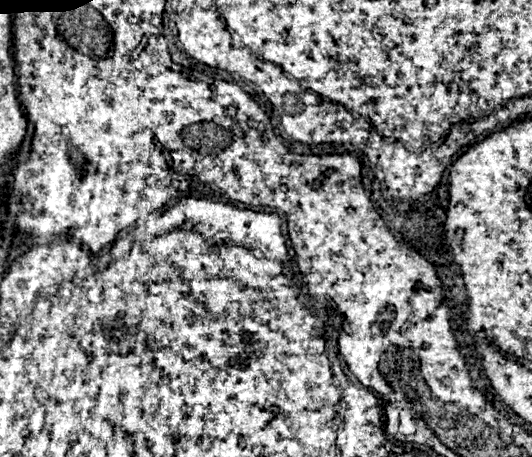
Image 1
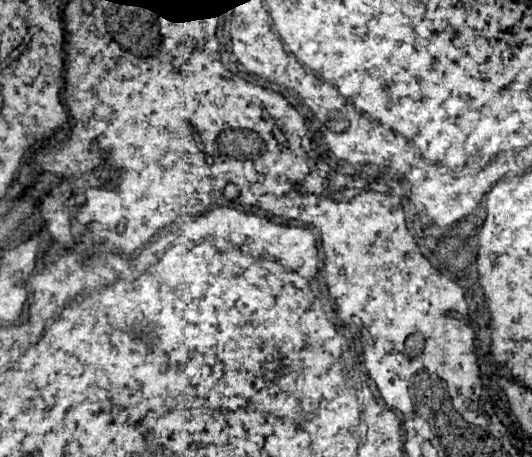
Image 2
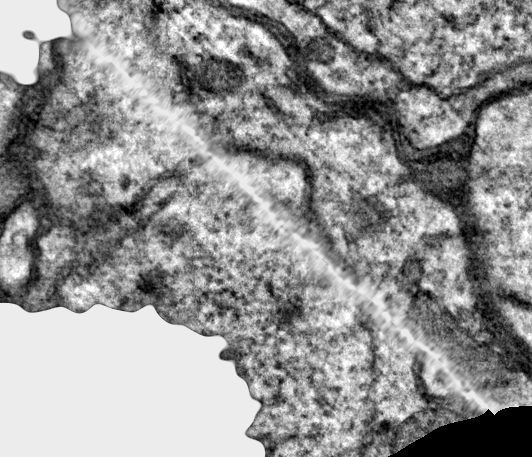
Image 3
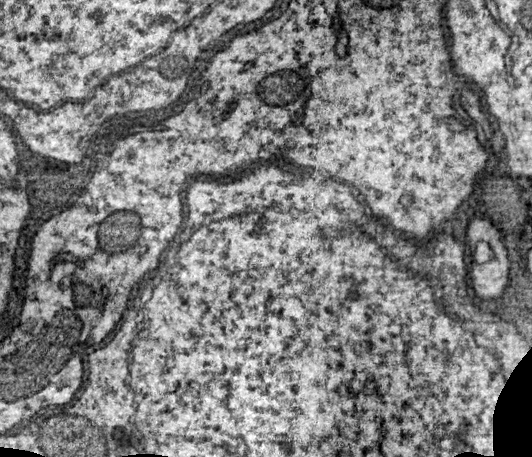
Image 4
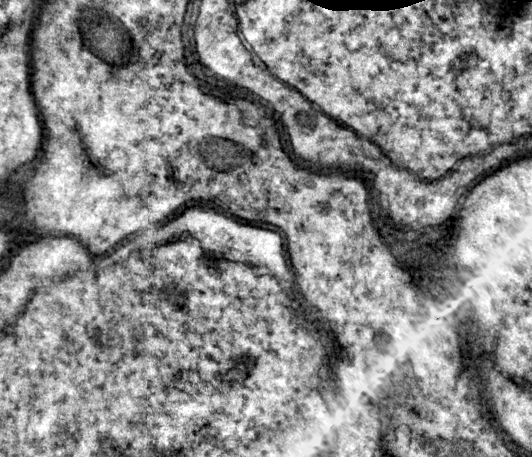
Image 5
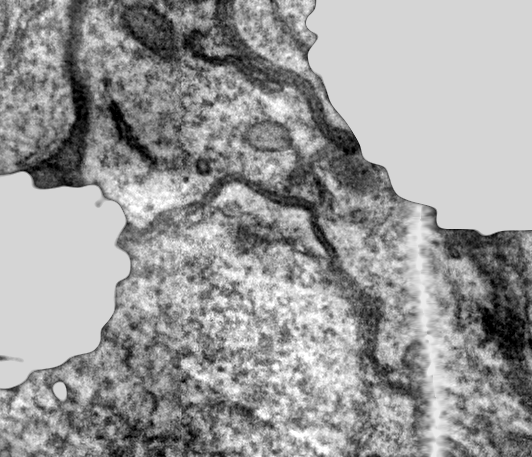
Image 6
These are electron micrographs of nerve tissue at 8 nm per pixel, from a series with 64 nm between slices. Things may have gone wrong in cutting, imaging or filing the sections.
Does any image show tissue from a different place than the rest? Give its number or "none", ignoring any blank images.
none

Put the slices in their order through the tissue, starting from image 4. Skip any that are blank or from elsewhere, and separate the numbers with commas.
4, 3, 2, 1, 5, 6

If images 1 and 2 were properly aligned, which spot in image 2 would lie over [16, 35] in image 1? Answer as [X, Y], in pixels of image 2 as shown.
[68, 31]

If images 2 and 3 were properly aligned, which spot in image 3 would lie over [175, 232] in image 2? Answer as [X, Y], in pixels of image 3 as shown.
[178, 180]

